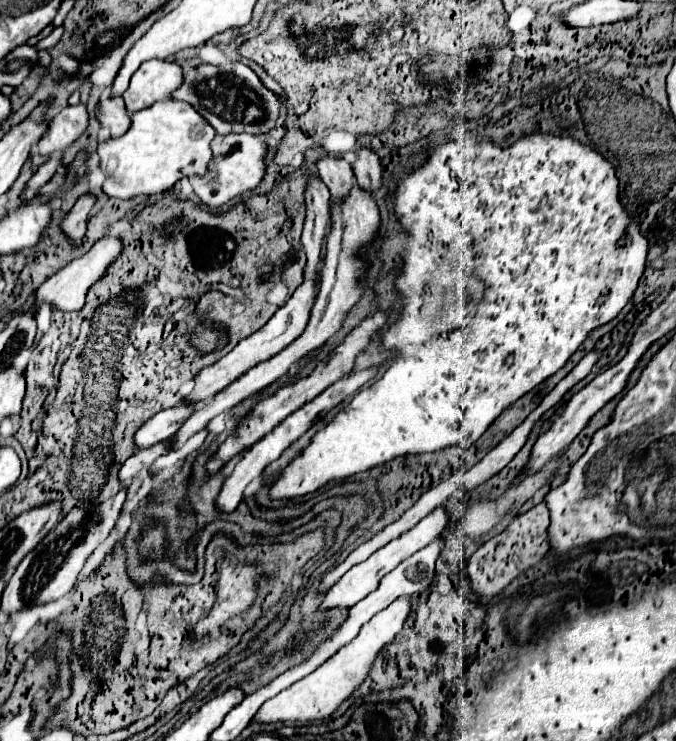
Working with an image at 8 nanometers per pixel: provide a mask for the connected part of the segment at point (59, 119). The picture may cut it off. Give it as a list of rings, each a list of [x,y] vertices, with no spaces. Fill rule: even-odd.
[[[84,104],[66,106],[58,116],[50,122],[50,132],[40,138],[38,152],[42,156],[52,156],[54,152],[64,152],[70,144],[74,144],[84,130],[88,128],[88,110]]]

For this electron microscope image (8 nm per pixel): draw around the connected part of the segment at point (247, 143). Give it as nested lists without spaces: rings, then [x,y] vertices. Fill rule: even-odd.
[[[228,134],[224,136],[224,142],[220,138],[212,140],[212,168],[208,176],[192,176],[190,184],[196,192],[196,196],[210,208],[220,208],[228,204],[232,198],[242,196],[244,192],[256,190],[258,184],[262,182],[266,174],[266,154],[268,154],[268,144],[260,140],[258,136],[252,134]]]

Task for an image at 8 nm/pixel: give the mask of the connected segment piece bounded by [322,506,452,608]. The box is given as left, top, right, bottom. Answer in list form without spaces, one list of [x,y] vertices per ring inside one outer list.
[[[438,506],[436,510],[432,510],[428,516],[424,516],[414,528],[410,528],[408,532],[400,534],[398,538],[394,538],[392,542],[388,542],[386,546],[382,546],[380,550],[376,550],[366,562],[360,562],[356,566],[352,566],[324,596],[322,608],[336,608],[336,606],[354,606],[356,602],[360,602],[364,596],[368,596],[370,592],[376,590],[376,584],[382,580],[382,576],[386,576],[388,572],[392,572],[400,562],[404,562],[406,558],[410,558],[412,554],[416,554],[418,550],[422,550],[424,546],[428,546],[432,540],[436,540],[450,524],[452,516],[450,510],[446,506]]]

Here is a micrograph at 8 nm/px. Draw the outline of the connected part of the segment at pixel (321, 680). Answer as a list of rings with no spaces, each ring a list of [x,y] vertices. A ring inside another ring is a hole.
[[[400,596],[388,608],[378,612],[368,624],[362,626],[360,634],[346,646],[340,648],[334,656],[330,656],[322,666],[318,666],[312,674],[304,676],[302,680],[294,682],[292,686],[284,688],[280,694],[264,702],[264,706],[256,712],[252,722],[258,724],[272,724],[272,722],[310,722],[310,720],[324,720],[330,718],[340,704],[352,696],[352,692],[364,682],[370,674],[380,650],[394,640],[394,636],[404,628],[406,618],[412,612],[412,596]]]

